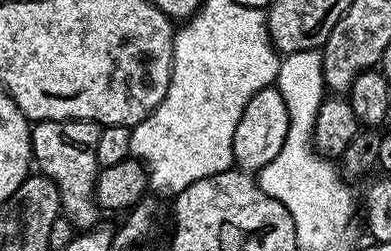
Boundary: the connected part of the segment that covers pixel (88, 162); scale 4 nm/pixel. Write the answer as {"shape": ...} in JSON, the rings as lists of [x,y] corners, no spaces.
{"shape":[[[46,120],[35,123],[32,131],[32,157],[39,173],[46,175],[54,184],[58,184],[60,193],[60,209],[63,217],[69,218],[73,226],[81,231],[92,229],[97,225],[98,207],[96,205],[96,176],[102,167],[98,164],[98,136],[102,127],[96,122],[86,120]]]}

